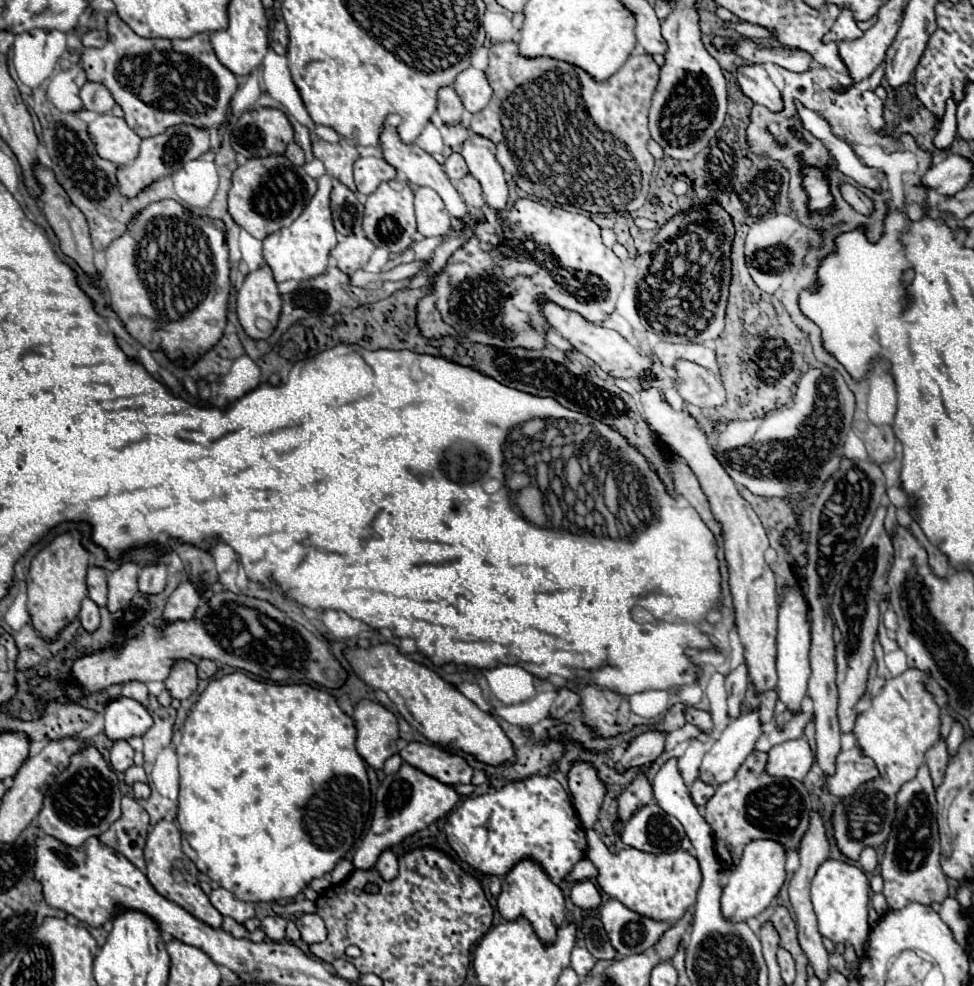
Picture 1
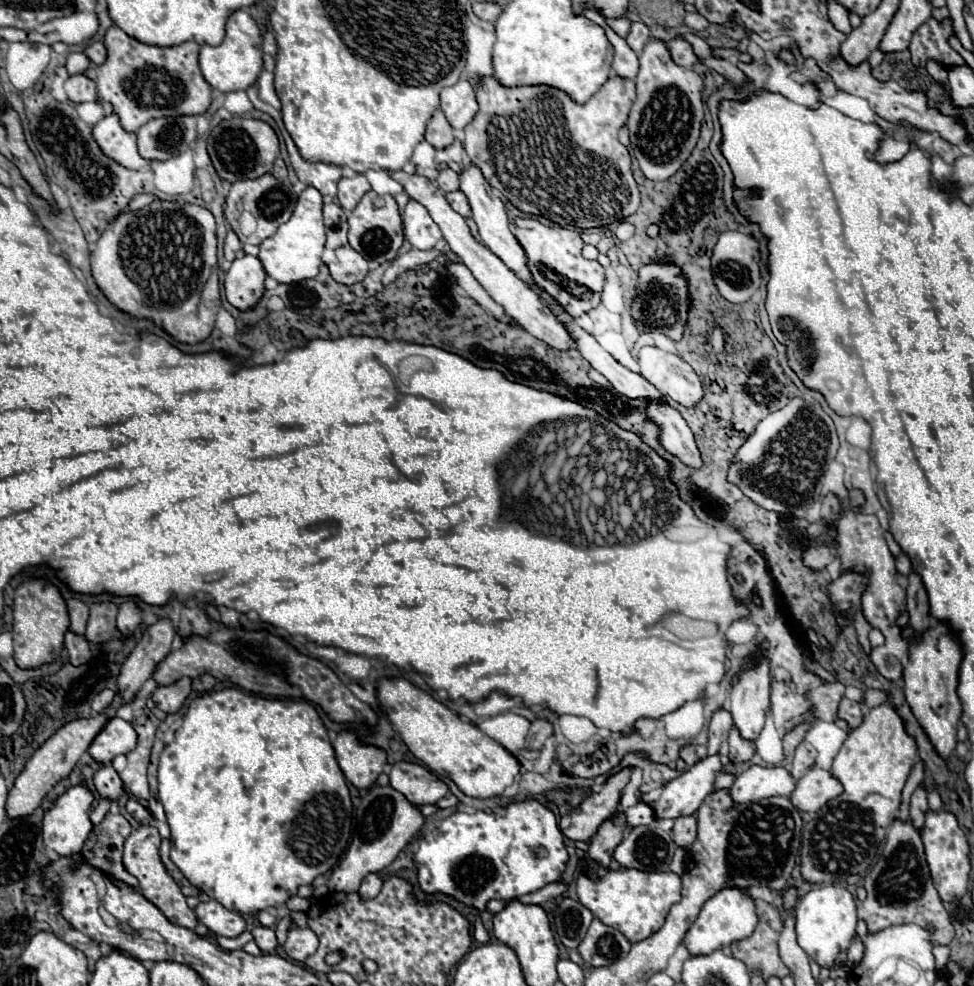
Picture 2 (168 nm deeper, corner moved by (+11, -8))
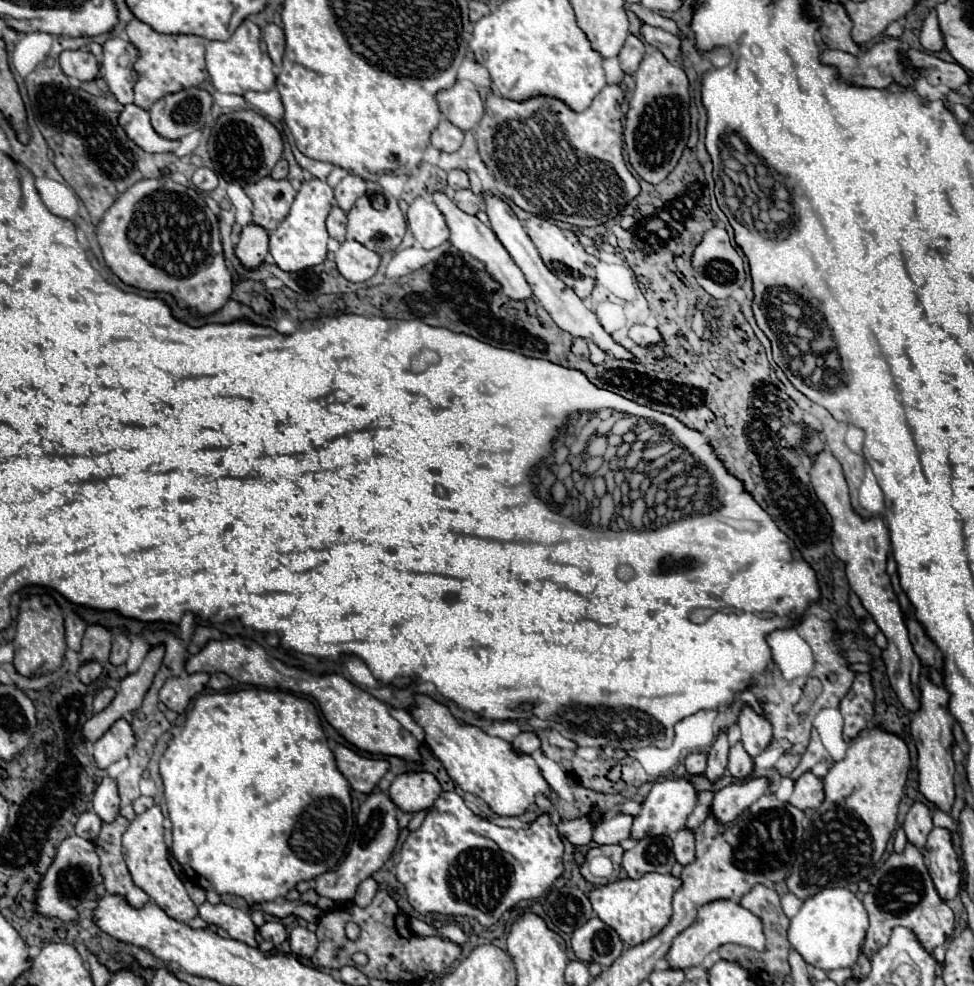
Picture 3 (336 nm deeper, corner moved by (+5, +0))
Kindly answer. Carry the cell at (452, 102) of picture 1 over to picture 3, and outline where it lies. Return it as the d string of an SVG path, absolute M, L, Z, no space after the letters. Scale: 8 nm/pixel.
M443 118L439 126L431 132L431 144L441 152L455 152L463 142L463 132Z

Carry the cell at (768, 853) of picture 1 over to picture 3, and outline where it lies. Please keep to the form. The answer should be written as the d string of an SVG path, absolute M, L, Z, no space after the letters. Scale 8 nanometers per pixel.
M715 900L715 902L707 902L707 906L701 906L697 912L697 922L693 922L689 928L685 928L675 940L673 946L667 954L667 960L671 964L671 968L687 968L687 966L695 966L701 964L703 958L717 950L723 944L741 944L741 946L749 946L755 950L763 950L765 946L765 936L763 936L763 922L759 916L751 914L751 910L739 906L739 902L733 900Z

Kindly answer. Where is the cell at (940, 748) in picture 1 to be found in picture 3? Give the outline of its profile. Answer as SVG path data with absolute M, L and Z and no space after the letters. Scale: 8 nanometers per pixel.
M915 802L911 806L911 810L905 816L905 832L907 832L907 840L913 842L915 846L923 848L929 832L933 828L933 820L931 820L931 808L925 802Z

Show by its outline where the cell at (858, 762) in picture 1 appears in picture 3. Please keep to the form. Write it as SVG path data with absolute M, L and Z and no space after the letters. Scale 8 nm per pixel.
M805 772L797 782L795 782L795 792L789 798L793 806L799 810L807 808L819 808L823 802L823 778L815 776L813 772Z

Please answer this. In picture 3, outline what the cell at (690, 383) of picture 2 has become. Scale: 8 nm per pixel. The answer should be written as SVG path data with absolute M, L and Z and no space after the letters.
M633 326L633 328L629 330L629 338L631 338L635 344L639 344L641 348L651 348L651 346L657 346L657 348L661 348L661 350L667 348L667 344L665 344L665 340L661 338L661 334L659 334L657 328Z

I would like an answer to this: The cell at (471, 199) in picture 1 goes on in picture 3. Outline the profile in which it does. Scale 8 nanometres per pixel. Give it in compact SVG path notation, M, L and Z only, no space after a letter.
M457 190L453 194L453 202L467 214L477 214L481 210L481 198L473 194L473 190Z

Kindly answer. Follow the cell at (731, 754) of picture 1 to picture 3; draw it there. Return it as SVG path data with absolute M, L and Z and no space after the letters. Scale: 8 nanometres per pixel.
M689 776L687 778L667 778L663 782L655 782L643 802L643 810L635 816L635 822L631 828L633 838L661 836L661 834L673 834L681 830L687 822L687 816L693 812L697 804L699 804L699 792L695 790L695 784Z

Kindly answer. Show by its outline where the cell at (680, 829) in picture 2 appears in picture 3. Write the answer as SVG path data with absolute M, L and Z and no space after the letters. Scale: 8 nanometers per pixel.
M681 828L673 836L673 852L679 864L689 864L695 858L695 834L691 828Z

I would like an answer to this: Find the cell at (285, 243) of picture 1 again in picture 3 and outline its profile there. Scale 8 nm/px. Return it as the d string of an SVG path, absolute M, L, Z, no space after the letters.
M313 178L301 184L301 190L297 192L297 198L291 206L291 212L277 226L277 230L269 232L269 252L281 270L295 272L295 270L305 270L307 266L317 266L319 262L325 262L327 240L329 240L325 220L331 210L331 198L333 198L333 188L323 180Z

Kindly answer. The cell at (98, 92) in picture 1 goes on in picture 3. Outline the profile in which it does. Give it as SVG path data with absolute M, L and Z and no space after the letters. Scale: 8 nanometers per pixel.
M75 50L61 54L61 70L69 78L77 78L81 82L91 82L99 76L99 62L91 52Z

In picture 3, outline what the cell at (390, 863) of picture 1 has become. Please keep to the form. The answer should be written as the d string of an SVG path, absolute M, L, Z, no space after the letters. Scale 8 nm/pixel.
M367 878L367 880L363 880L363 882L359 884L357 896L355 896L355 904L359 904L359 906L367 906L367 904L373 900L373 896L375 896L377 890L379 890L379 884L375 882L375 878Z

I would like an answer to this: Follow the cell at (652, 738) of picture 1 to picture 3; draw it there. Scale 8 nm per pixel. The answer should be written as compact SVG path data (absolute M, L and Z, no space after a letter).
M591 812L591 814L585 814L585 816L579 816L579 818L573 818L573 820L561 820L561 824L557 826L559 834L563 838L567 838L571 844L575 846L585 846L589 844L593 838L593 828L601 822L601 816L597 812Z

